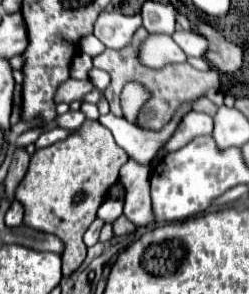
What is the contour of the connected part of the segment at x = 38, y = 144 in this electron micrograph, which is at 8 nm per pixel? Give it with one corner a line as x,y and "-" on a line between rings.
53,127
53,129
45,129
45,131
39,135
39,139
35,141
35,149
43,149
43,147
55,143
55,141
61,141
61,139
65,139
69,133
71,133
71,131
55,129
55,127

